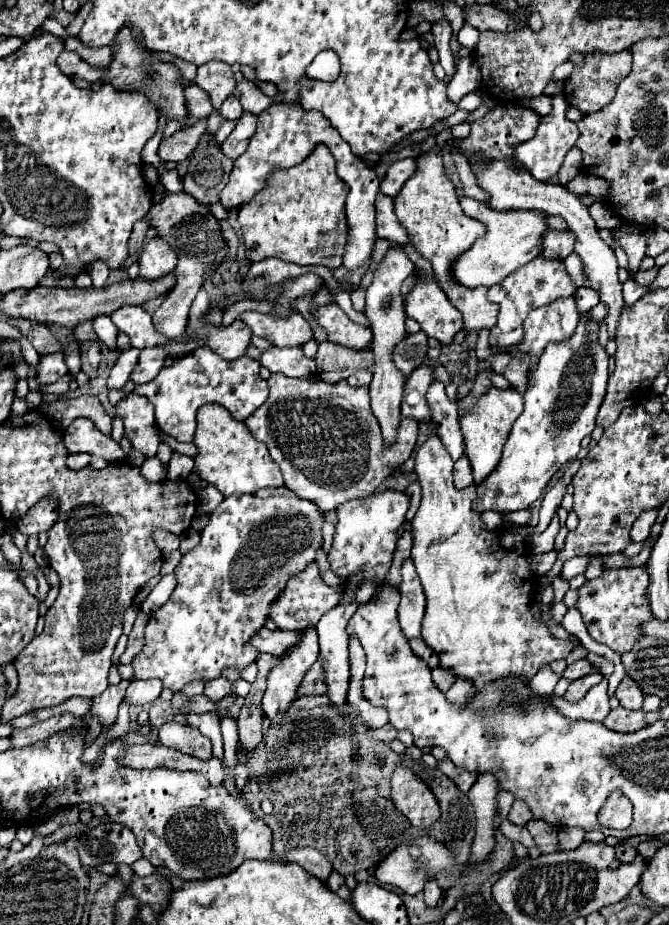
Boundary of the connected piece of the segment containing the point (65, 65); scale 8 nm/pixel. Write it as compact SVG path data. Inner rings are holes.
M62 51L60 53L60 57L58 57L58 65L62 67L62 71L64 73L68 73L70 77L82 77L82 79L86 79L86 81L90 81L90 83L94 83L94 81L100 81L102 77L104 77L104 67L90 67L86 61L82 61L80 59L80 55L78 53L74 53L74 51Z

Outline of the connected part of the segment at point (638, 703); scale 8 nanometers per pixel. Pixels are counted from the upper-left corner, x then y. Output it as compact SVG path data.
M624 677L622 683L616 689L616 697L620 699L620 705L626 709L642 709L644 693L632 683L632 679Z

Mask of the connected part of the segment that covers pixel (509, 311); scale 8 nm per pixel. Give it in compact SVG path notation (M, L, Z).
M538 255L536 259L532 259L532 263L526 263L524 267L520 267L520 271L514 271L512 275L508 275L508 279L504 279L502 283L488 287L488 299L500 307L496 327L502 333L508 333L508 331L520 327L530 311L544 307L544 305L550 305L556 299L572 297L574 289L576 289L576 285L572 281L572 277L568 275L562 261L544 259L542 255Z

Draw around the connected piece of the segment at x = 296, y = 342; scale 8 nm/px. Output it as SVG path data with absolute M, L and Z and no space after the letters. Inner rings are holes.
M246 311L238 319L244 321L254 335L272 341L276 347L300 347L312 339L312 327L298 311L292 311L286 317Z

